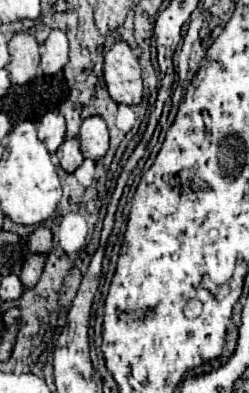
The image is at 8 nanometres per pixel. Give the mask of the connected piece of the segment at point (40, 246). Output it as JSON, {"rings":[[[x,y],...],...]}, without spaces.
{"rings":[[[38,225],[34,229],[34,233],[28,237],[28,249],[30,249],[30,253],[48,255],[52,249],[52,231],[44,225]]]}

